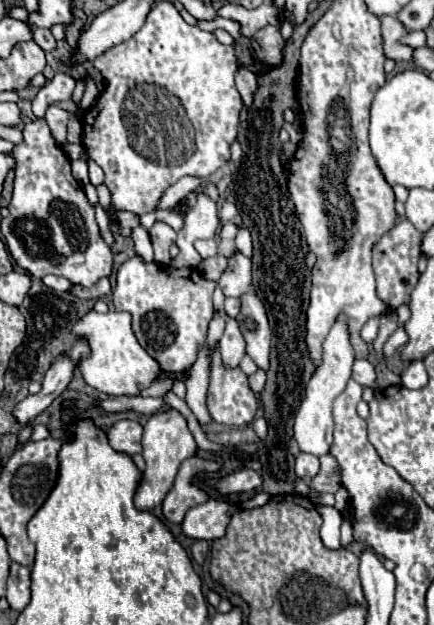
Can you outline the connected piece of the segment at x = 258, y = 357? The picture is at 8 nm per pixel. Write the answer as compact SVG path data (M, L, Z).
M245 293L241 297L241 313L237 315L239 327L247 341L247 355L263 371L269 369L269 343L271 331L265 315L263 301L255 293Z

